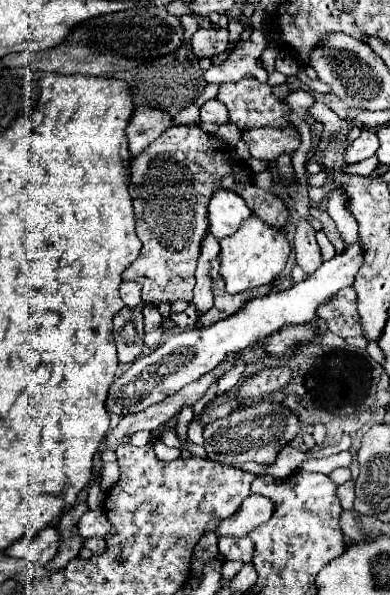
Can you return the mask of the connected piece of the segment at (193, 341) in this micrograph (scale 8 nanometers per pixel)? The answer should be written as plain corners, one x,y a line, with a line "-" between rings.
359,242
347,244
341,254
335,254
331,260
323,262
311,276
291,286
289,290
275,292
263,298
253,298
233,316
221,322
215,322
209,328
173,334
171,338
167,338
165,344
155,348
151,354
137,358
127,372
115,378
115,382
109,386
109,394
105,400
107,412
119,414
119,416
125,416
127,412
137,414
147,406
153,406
165,400
167,396
175,394
189,382
199,380
203,374
211,372
219,362
223,362
223,358
229,352
241,352
247,346
253,346
255,342
269,338
285,324
301,324
301,322
315,320
317,306
331,300
335,292
351,286
361,264
363,264
363,252

